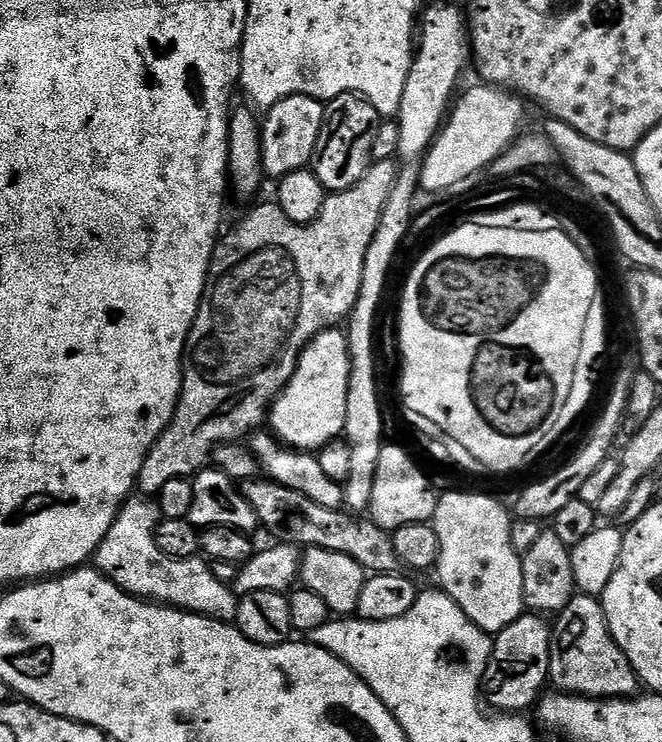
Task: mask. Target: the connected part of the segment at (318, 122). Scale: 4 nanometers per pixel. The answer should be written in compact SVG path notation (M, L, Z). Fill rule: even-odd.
M287 96L267 109L260 133L260 157L269 177L279 178L305 171L312 163L312 155L322 130L325 105L309 96Z

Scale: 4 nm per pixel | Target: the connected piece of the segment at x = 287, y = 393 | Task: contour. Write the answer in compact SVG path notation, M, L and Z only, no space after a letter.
M343 331L319 332L300 356L296 373L270 409L270 426L281 445L295 450L319 450L343 433L346 394L350 382L348 337Z

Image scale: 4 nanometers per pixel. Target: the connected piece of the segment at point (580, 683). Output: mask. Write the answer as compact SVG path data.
M573 596L555 620L551 625L552 645L548 667L548 678L555 691L566 692L569 696L585 696L588 700L618 700L637 695L636 671L630 666L618 642L614 642L606 622L604 605L597 597Z

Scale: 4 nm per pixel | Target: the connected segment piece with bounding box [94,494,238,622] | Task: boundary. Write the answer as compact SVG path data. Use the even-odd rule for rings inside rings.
M133 494L125 500L120 508L120 513L114 518L110 530L106 530L106 538L98 546L94 557L94 567L102 573L110 582L114 582L126 594L137 596L140 600L146 600L154 604L166 604L170 608L180 608L183 612L193 612L199 616L205 616L211 620L235 621L238 610L238 597L233 585L218 582L214 578L214 570L211 563L204 558L190 560L175 560L156 545L156 526L160 523L160 505L151 496Z

